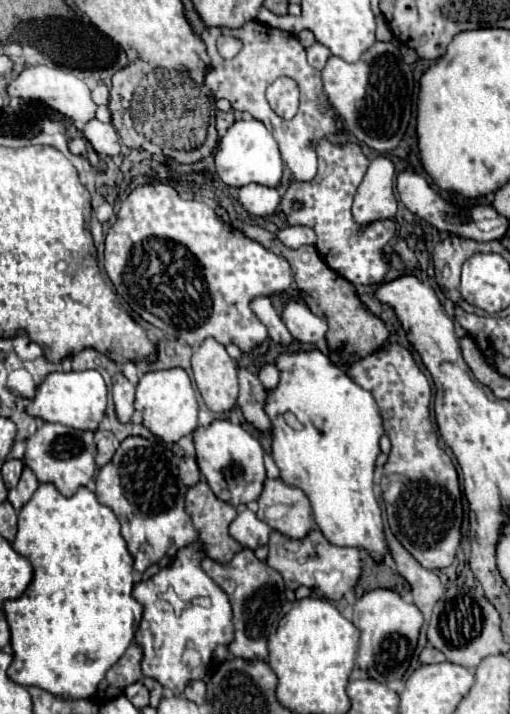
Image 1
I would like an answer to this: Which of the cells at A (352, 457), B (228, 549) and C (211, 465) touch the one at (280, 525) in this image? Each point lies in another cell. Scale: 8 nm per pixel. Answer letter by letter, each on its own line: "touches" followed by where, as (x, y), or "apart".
A: touches (304, 494)
B: apart
C: touches (262, 489)

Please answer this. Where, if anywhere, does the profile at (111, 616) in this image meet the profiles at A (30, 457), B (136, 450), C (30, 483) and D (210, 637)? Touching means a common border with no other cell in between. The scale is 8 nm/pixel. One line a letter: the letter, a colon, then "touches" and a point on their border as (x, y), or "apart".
A: touches (60, 492)
B: touches (119, 526)
C: touches (30, 497)
D: touches (141, 611)

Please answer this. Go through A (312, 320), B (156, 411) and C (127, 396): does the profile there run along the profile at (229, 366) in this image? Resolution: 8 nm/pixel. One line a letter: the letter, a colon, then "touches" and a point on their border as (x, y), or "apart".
A: apart
B: touches (195, 388)
C: apart

